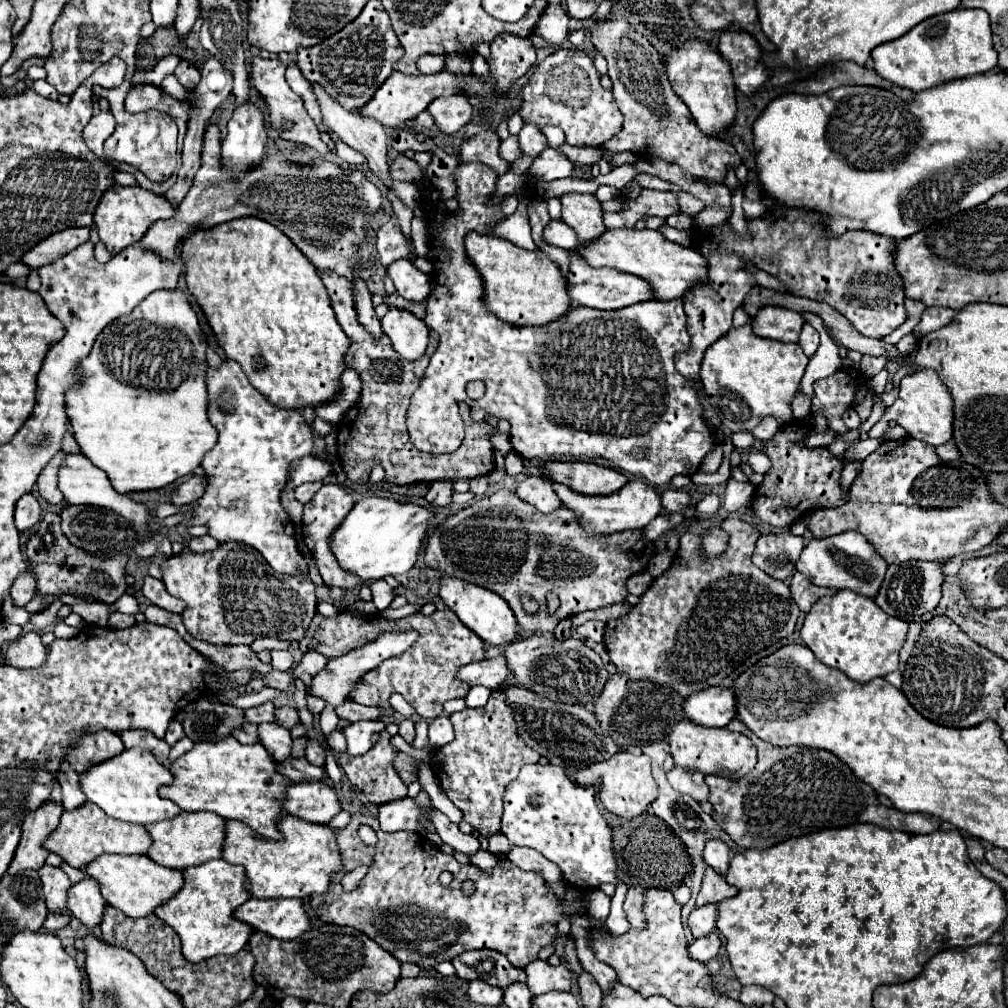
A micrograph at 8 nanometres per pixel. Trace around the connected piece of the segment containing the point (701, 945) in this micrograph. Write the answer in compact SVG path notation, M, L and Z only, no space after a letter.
M711 933L707 937L701 937L701 939L695 939L693 945L689 945L689 955L701 963L705 961L711 961L717 957L721 949L721 939L717 933Z

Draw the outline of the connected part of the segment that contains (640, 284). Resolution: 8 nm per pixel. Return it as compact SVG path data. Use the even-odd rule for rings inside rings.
M569 251L569 261L571 261L571 269L567 275L567 291L569 291L569 299L575 305L583 305L583 307L593 307L593 309L621 309L639 301L647 301L653 299L653 291L649 287L649 283L645 283L643 279L617 271L617 269L609 269L609 267L591 267L583 255L579 251Z

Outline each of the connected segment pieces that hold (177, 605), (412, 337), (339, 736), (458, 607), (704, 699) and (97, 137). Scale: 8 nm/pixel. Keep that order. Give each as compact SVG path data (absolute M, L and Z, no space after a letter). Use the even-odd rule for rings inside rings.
M151 575L145 577L145 583L143 583L143 595L157 607L165 609L165 611L171 611L171 613L181 613L185 603L173 595L167 593L165 585L161 579L155 579Z
M391 307L389 313L381 319L381 327L383 333L389 335L393 349L403 359L415 361L425 353L429 341L429 327L413 313Z
M333 731L331 735L327 735L327 743L337 753L345 753L347 751L347 741L345 741L345 735L341 731Z
M443 577L441 579L441 591L439 591L443 603L475 633L479 635L487 645L505 645L513 643L517 637L517 619L513 611L507 607L505 599L495 595L493 591L487 591L483 587L465 583L455 577Z
M709 687L685 699L683 715L703 727L725 727L735 717L735 697L731 689Z
M99 111L97 115L91 117L91 121L87 123L87 127L83 129L83 139L87 143L87 147L99 157L103 159L103 141L113 133L113 115L111 111Z

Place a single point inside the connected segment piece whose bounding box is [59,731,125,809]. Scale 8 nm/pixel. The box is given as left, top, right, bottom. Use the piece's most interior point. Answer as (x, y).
(92, 749)

